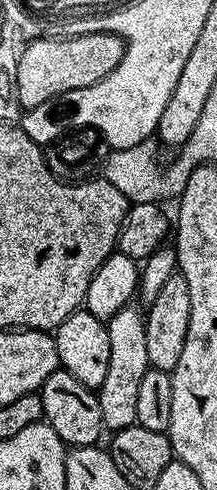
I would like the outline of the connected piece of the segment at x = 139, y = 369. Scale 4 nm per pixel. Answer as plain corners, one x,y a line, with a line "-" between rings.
138,306
121,308
106,324
106,329
110,343
108,374
104,374
104,382
96,391
100,402
102,427
111,433
116,433
138,422
136,397
144,374
151,368
148,362
148,338
143,309

